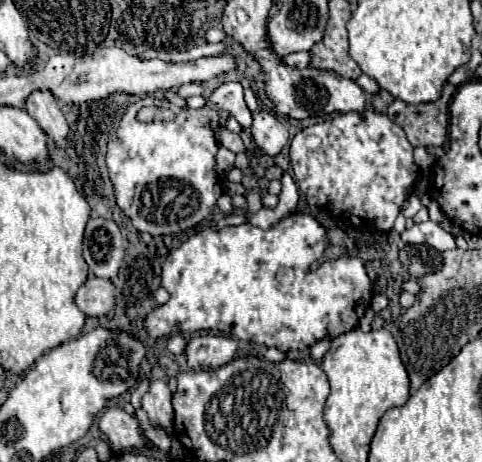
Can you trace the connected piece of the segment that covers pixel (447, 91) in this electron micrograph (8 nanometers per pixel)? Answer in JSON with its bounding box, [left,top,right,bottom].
[387,82,455,146]

